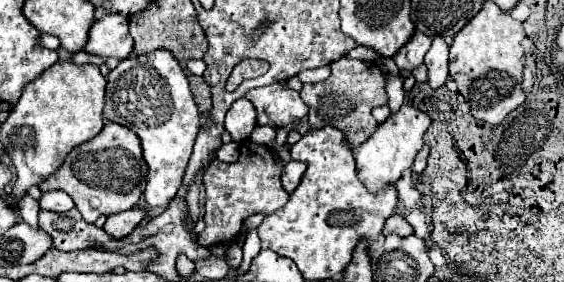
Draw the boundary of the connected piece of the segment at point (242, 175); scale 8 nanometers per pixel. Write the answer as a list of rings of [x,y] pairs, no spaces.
[[[243,141],[241,143],[241,155],[235,163],[221,163],[215,159],[203,177],[205,183],[205,223],[207,227],[199,233],[201,245],[213,245],[213,243],[229,243],[233,241],[245,217],[253,213],[273,213],[279,207],[283,207],[289,199],[289,193],[283,191],[279,181],[279,165],[273,159],[271,149],[265,149],[263,145]]]

